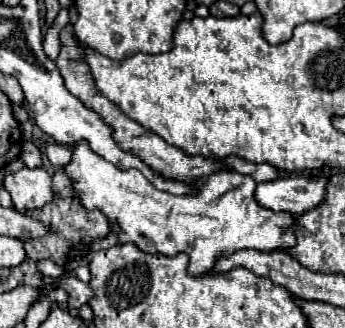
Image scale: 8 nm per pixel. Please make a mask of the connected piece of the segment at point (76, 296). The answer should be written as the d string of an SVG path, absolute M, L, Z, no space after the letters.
M44 277L44 281L48 283L48 287L64 287L70 295L68 299L68 307L82 307L86 305L90 299L92 299L92 287L88 283L82 283L80 279L76 277L68 277L68 279L50 279L50 277Z

